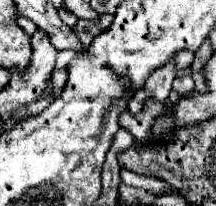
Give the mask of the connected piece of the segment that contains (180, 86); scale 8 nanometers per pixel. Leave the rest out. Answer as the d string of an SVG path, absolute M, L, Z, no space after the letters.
M182 77L182 79L176 79L172 89L174 89L178 95L186 97L186 95L194 93L194 81L192 81L192 77Z

